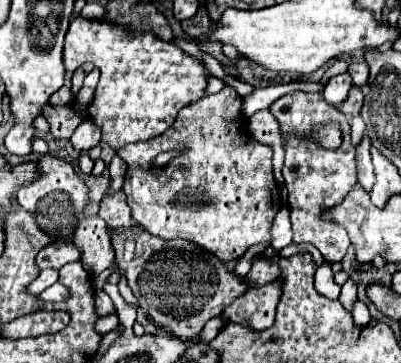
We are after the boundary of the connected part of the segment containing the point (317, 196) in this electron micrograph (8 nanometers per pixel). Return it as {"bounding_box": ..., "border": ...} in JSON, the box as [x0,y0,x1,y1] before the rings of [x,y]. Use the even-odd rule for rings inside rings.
{"bounding_box":[269,92,357,262],"border":[[[291,92],[279,98],[269,106],[273,116],[277,116],[279,126],[283,128],[285,136],[285,166],[283,178],[289,190],[289,208],[291,208],[291,224],[293,224],[293,242],[309,242],[313,244],[327,262],[343,260],[349,248],[349,236],[345,228],[333,222],[319,220],[319,212],[323,208],[333,208],[343,202],[349,194],[353,184],[357,182],[355,176],[355,146],[349,140],[349,118],[341,114],[335,106],[327,104],[321,94],[307,94],[307,92]],[[323,122],[337,122],[343,132],[343,144],[337,150],[327,150],[319,146],[319,142],[307,138],[305,134],[313,128],[319,128]]]}

